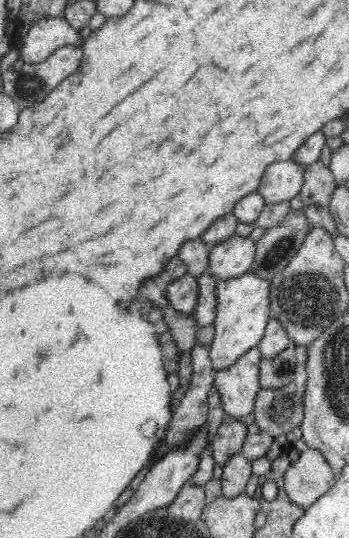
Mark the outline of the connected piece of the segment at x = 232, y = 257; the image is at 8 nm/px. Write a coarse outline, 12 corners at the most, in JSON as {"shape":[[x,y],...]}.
{"shape":[[234,234],[209,250],[218,279],[250,271],[256,243]]}

